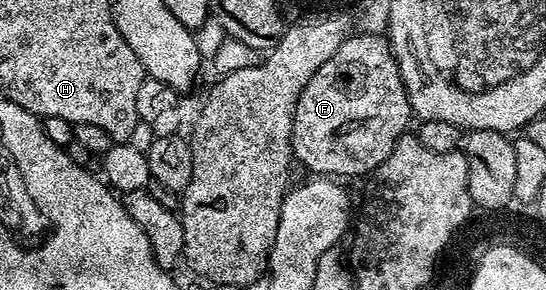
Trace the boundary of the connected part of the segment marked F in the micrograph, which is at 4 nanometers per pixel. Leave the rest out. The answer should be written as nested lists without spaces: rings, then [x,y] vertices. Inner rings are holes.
[[[380,33],[350,35],[339,51],[311,75],[307,87],[303,87],[299,95],[293,120],[293,157],[301,160],[313,175],[330,179],[364,178],[378,169],[383,159],[391,155],[397,140],[406,136],[409,117],[409,96],[388,40]]]

